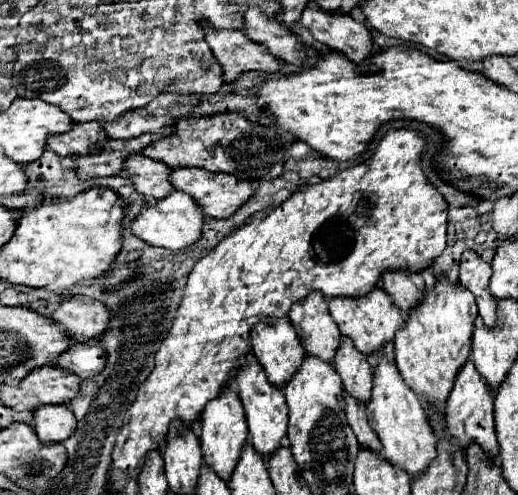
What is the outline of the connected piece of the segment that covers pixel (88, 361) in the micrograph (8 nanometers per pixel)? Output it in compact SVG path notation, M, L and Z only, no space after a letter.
M85 341L71 345L55 359L55 365L69 373L77 373L81 379L87 379L97 375L105 367L105 357L107 351L99 341Z

